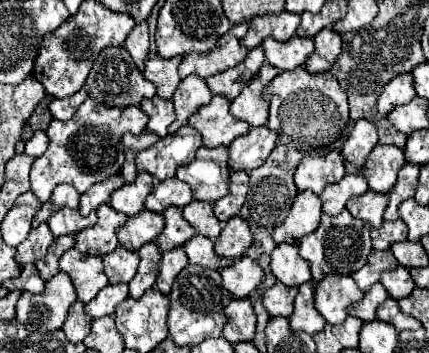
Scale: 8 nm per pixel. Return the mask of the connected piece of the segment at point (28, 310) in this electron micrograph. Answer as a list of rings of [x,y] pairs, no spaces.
[[[59,272],[45,284],[43,294],[23,292],[17,302],[17,320],[31,332],[59,330],[69,314],[69,308],[77,300],[75,288],[65,272]]]

